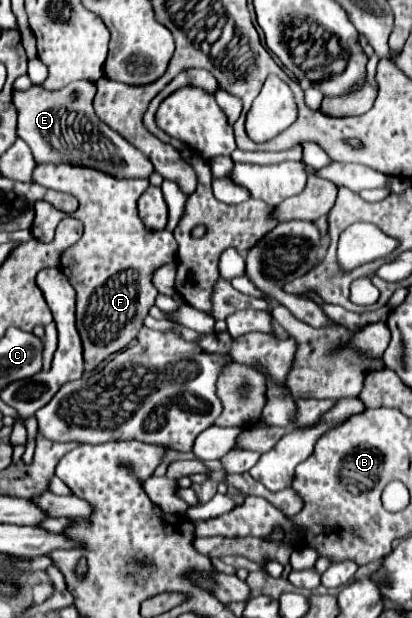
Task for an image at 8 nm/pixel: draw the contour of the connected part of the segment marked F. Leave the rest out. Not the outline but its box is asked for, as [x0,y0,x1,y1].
[33,164,177,372]

